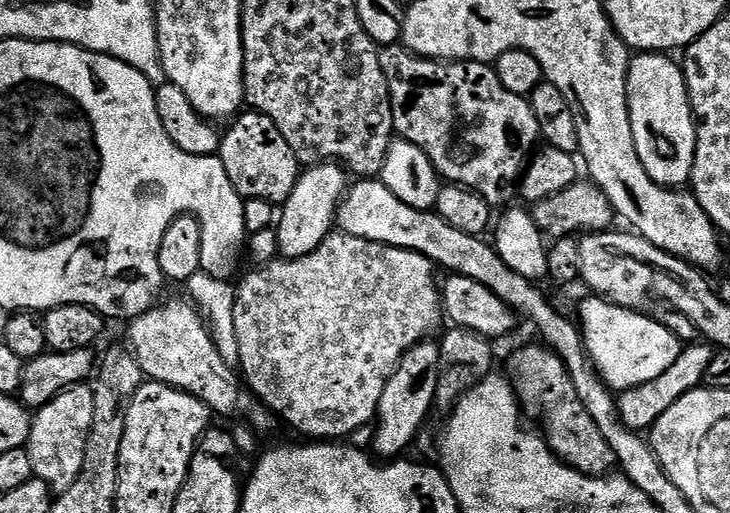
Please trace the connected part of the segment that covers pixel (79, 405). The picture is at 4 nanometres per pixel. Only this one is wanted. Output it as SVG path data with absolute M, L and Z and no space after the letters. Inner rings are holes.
M87 383L75 384L73 388L67 388L65 392L55 396L46 406L35 409L30 438L26 445L30 454L30 466L33 477L46 482L53 493L59 494L65 492L70 486L74 486L82 470L86 438L90 434L90 422L94 422L94 394Z

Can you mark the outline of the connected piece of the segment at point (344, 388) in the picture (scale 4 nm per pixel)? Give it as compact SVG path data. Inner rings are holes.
M332 232L313 252L302 258L297 260L277 258L270 264L261 264L251 270L253 272L241 284L235 285L234 334L238 338L238 372L248 391L257 401L268 405L271 412L275 412L283 423L285 420L290 427L297 428L304 438L315 438L320 442L336 442L341 438L351 437L354 430L369 427L375 421L382 390L390 374L394 374L404 352L419 344L421 340L427 340L441 331L442 309L438 276L436 280L438 269L430 258L409 248L395 248L389 244L379 244L341 232Z

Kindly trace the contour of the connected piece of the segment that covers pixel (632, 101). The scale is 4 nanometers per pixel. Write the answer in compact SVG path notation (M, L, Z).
M641 52L631 57L628 66L628 113L636 153L646 174L650 174L650 178L664 188L679 189L687 185L692 178L696 149L696 119L692 116L684 69L672 59L671 55L658 52Z

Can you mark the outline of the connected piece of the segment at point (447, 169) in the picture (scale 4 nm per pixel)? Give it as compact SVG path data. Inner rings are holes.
M399 43L385 44L380 48L380 65L382 66L382 74L386 74L386 82L388 83L388 93L392 103L392 127L395 135L401 140L422 148L430 158L432 165L435 166L436 171L440 173L445 181L471 188L473 192L478 193L483 200L487 200L493 206L504 203L504 205L507 205L509 203L507 200L512 195L514 197L517 195L518 181L526 167L526 161L533 155L534 149L537 147L537 145L535 146L536 140L538 144L541 139L538 118L534 118L531 103L525 97L510 94L510 90L506 90L502 86L495 67L478 60L453 60L451 62L430 60L427 56L417 56L416 53L409 52L403 43Z

